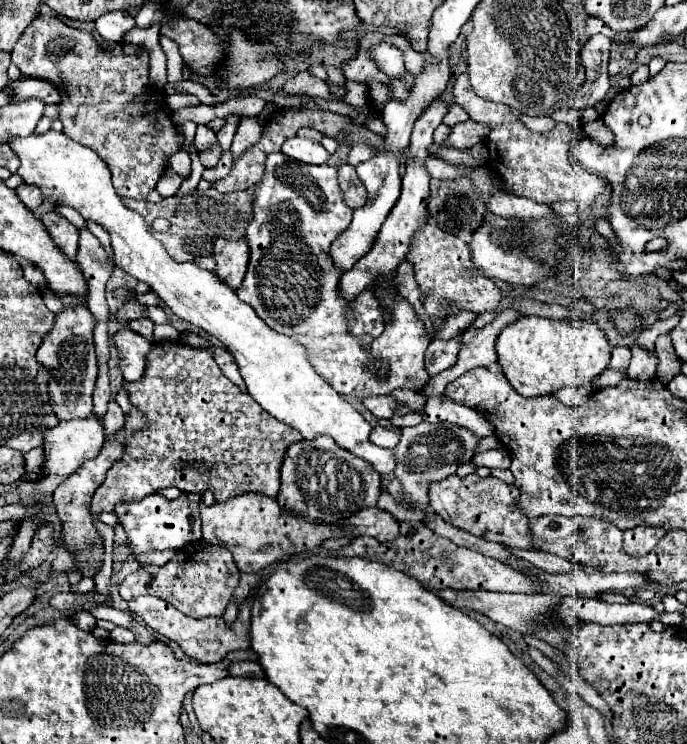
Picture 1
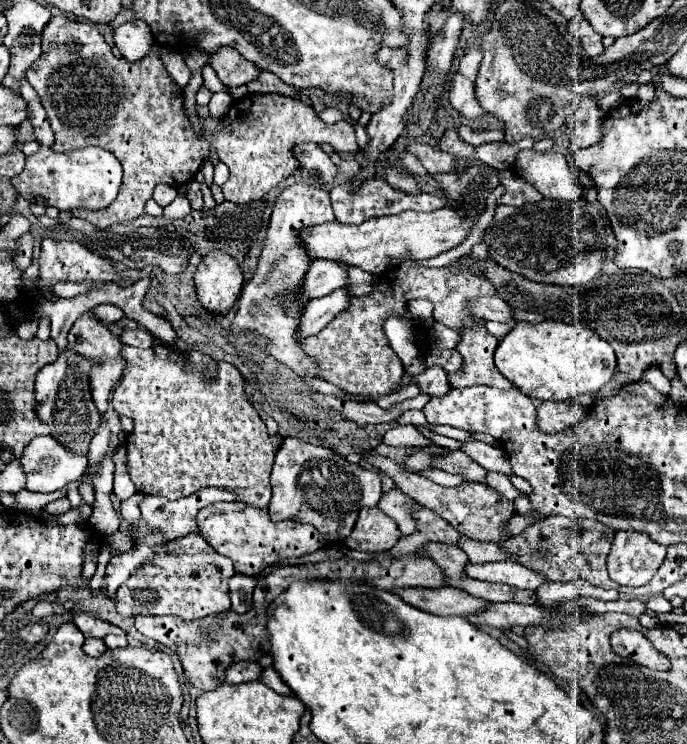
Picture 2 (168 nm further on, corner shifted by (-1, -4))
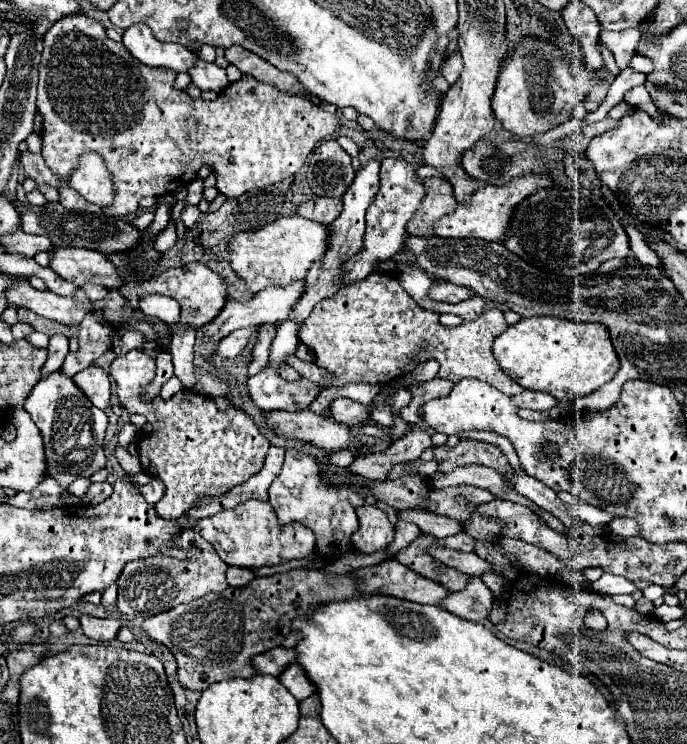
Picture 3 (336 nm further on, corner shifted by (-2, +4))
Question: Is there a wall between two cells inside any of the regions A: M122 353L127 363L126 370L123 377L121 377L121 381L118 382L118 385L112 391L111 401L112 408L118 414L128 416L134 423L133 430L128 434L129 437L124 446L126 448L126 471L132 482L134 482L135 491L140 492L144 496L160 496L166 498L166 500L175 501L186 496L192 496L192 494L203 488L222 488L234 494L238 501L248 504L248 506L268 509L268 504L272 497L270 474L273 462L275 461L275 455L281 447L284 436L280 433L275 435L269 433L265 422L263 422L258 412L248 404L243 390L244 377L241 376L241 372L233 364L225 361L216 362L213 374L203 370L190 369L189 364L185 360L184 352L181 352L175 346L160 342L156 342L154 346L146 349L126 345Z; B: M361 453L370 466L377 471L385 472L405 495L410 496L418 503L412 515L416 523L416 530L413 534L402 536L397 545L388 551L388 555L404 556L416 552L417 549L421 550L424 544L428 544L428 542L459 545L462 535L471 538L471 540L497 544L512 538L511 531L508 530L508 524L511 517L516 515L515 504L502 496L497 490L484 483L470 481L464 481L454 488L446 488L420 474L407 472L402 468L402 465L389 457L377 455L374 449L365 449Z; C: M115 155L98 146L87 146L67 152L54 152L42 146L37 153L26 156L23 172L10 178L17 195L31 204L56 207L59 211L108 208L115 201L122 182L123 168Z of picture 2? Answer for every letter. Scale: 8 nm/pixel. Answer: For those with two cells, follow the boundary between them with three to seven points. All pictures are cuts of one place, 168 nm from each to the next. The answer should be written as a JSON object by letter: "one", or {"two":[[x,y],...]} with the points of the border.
{"A":"one","B":{"two":[[418,506],[431,509],[462,534]]},"C":"one"}

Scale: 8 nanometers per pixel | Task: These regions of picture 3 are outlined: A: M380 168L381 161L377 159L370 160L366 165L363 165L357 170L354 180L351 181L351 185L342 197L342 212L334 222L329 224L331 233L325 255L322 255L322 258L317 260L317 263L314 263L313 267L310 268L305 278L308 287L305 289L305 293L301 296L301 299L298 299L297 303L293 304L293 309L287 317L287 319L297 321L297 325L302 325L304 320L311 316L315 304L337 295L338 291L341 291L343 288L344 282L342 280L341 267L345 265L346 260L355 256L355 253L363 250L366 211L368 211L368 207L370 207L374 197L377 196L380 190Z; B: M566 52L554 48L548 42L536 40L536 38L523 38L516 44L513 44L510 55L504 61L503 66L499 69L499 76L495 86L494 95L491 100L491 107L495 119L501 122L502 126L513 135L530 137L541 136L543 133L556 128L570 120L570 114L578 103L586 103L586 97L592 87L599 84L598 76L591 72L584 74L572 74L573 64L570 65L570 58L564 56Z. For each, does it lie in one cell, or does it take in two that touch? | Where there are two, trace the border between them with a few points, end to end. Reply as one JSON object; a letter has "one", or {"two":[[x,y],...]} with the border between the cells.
{"A":"one","B":"one"}

